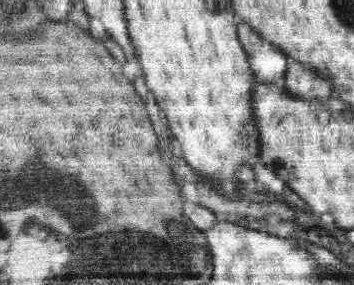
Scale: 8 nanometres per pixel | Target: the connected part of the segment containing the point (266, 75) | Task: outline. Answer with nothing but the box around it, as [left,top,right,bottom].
[237,21,288,85]

